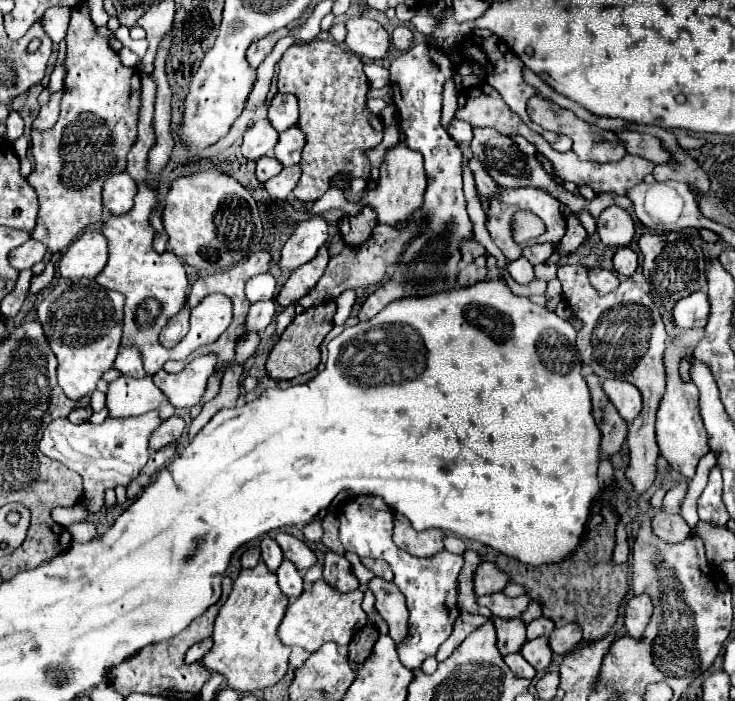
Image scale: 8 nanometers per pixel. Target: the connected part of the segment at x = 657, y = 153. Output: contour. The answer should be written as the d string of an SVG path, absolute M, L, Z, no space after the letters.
M625 131L625 133L617 133L617 135L625 143L627 153L649 159L655 165L669 161L669 153L661 147L661 141L657 137L635 133L635 131Z

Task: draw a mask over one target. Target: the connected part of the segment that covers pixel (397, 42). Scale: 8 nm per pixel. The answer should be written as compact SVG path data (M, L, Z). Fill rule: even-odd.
M401 25L397 27L393 33L391 33L391 43L395 49L399 51L407 51L411 45L413 45L413 33L407 25Z

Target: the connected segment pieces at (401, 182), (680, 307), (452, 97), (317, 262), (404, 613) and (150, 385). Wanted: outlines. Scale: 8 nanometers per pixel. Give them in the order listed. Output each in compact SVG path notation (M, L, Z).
M399 143L397 147L387 151L387 157L381 165L381 177L373 191L365 191L359 201L355 203L343 203L343 197L337 197L337 189L329 189L321 199L317 199L311 207L311 213L325 213L333 207L339 207L341 211L349 215L357 215L365 207L371 207L377 213L377 221L381 225L391 227L407 227L409 219L415 211L423 205L423 193L425 193L425 171L423 171L423 155L417 151L411 151L405 143Z
M703 291L691 293L689 297L679 299L673 305L673 321L677 329L691 329L691 327L705 327L709 311L709 299Z
M449 79L447 83L445 83L445 87L443 87L443 115L441 115L441 123L443 123L443 127L447 129L449 127L449 123L451 123L451 119L453 119L453 115L455 115L455 107L457 107L457 85L455 85L455 81L453 79Z
M326 250L326 257L315 257L305 263L303 267L295 269L291 273L289 281L279 291L277 303L281 307L289 307L289 305L295 305L303 295L307 295L307 291L311 291L311 287L315 287L315 283L321 279L329 259L329 254Z
M379 577L371 579L369 589L375 593L375 609L379 615L389 623L389 635L391 639L401 645L401 641L407 637L407 621L409 621L409 611L405 607L405 597L397 589L395 583L383 581Z
M125 375L109 383L107 409L109 409L109 417L142 415L156 410L161 419L169 419L175 411L165 395L155 386L151 377L135 379Z

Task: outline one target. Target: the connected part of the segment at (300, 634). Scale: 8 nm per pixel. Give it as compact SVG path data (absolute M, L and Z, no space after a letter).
M319 579L287 607L287 613L279 625L279 639L283 645L299 645L309 653L317 651L327 641L349 645L355 631L367 625L367 615L361 609L361 601L363 593L359 589L353 593L339 593L333 587L327 587L323 579Z

